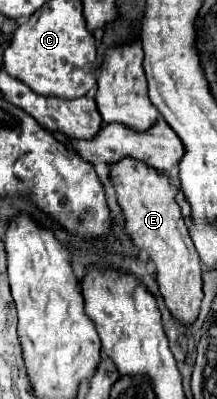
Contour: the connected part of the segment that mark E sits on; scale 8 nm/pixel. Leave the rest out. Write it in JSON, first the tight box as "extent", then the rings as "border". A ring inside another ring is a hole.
{"extent":[111,159,201,325],"border":[[[123,159],[111,167],[111,179],[117,189],[117,203],[127,221],[127,233],[139,249],[145,249],[147,257],[155,263],[155,275],[159,291],[167,309],[181,323],[191,325],[199,315],[201,305],[201,259],[187,233],[181,207],[175,203],[175,187],[165,175],[133,159]]]}

